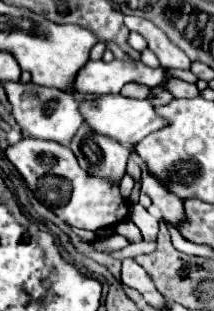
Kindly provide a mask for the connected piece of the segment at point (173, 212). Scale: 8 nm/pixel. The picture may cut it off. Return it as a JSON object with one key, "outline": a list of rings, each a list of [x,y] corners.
{"outline":[[[145,164],[141,166],[141,170],[143,170],[143,176],[141,176],[143,188],[141,188],[141,190],[151,196],[153,204],[159,206],[159,210],[161,210],[161,214],[163,214],[163,218],[165,218],[167,222],[171,222],[173,226],[179,226],[179,220],[183,220],[183,200],[177,198],[171,190],[167,190],[165,184],[159,182],[159,180],[147,170]]]}

